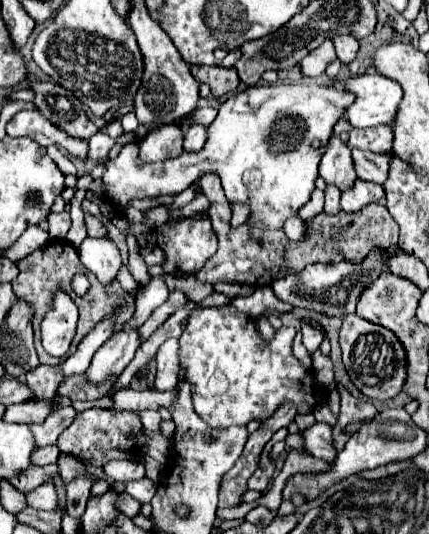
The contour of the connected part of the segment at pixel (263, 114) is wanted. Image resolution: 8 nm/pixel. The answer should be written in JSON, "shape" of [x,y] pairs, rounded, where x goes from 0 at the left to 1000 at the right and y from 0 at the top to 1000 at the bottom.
{"shape":[[[636,157],[636,161],[585,161],[566,172],[538,176],[529,191],[510,202],[501,228],[483,240],[478,273],[464,285],[427,285],[422,292],[385,303],[329,303],[317,266],[287,273],[273,296],[245,296],[235,307],[245,322],[235,330],[249,360],[249,375],[263,378],[282,397],[301,390],[305,375],[361,371],[361,367],[413,367],[445,348],[473,326],[506,326],[524,356],[529,375],[571,378],[585,386],[590,401],[590,442],[604,446],[618,431],[650,431],[674,404],[720,378],[734,356],[734,333],[744,330],[739,311],[758,285],[758,273],[776,251],[781,228],[804,213],[804,202],[823,191],[823,176],[781,165],[781,157]]]}

